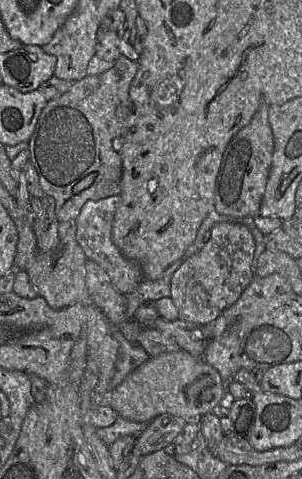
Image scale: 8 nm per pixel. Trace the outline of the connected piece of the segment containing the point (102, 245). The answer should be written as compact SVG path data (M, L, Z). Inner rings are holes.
M113 195L98 201L88 200L83 205L76 222L76 240L87 260L97 263L109 276L113 286L122 294L132 293L143 281L138 263L127 259L112 241L112 224L121 196Z

